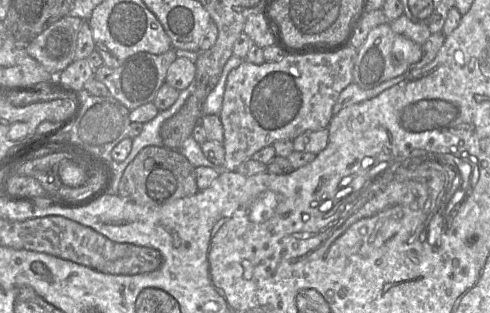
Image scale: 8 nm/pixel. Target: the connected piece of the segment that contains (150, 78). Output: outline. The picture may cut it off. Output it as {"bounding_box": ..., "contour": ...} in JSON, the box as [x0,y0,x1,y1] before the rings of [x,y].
{"bounding_box":[94,48,177,111],"contour":[[[171,48],[163,54],[137,53],[117,68],[110,68],[103,64],[94,70],[94,77],[108,88],[110,96],[131,111],[154,101],[157,92],[165,83],[168,68],[177,59],[175,51]]]}

